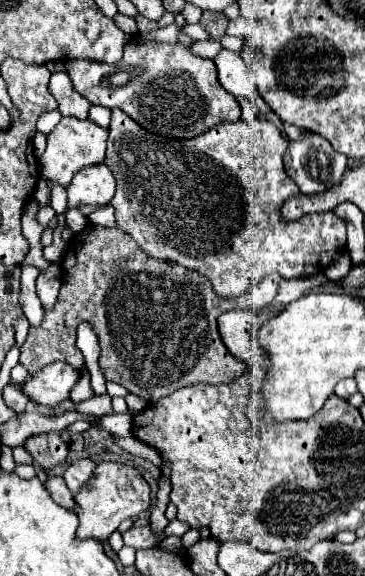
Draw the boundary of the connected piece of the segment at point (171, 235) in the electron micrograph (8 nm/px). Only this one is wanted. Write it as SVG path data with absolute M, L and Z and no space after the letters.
M115 108L111 110L105 164L117 180L117 192L111 200L117 226L129 234L147 256L175 262L207 276L215 294L223 298L239 298L271 272L279 272L283 278L321 274L345 248L347 228L333 212L315 212L293 222L283 220L283 204L299 194L297 184L293 184L283 170L287 146L287 136L265 118L255 118L251 124L243 120L223 122L195 138L173 140L141 128L133 118Z

